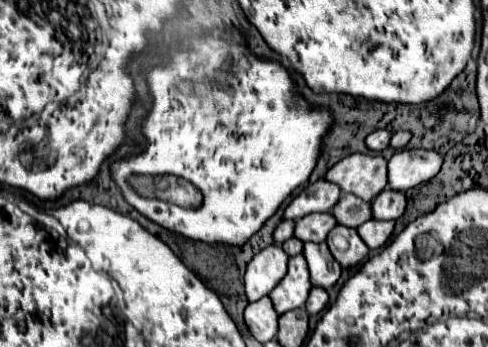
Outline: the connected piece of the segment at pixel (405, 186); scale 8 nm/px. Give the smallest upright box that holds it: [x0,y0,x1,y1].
[389,150,443,190]

